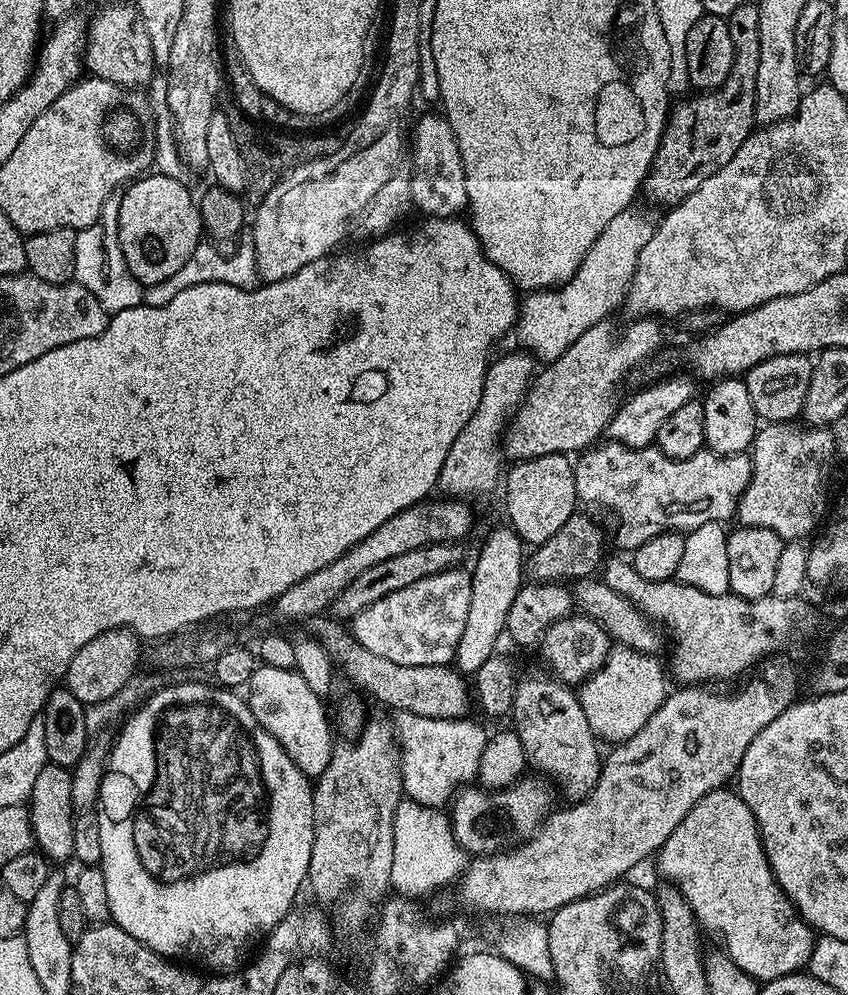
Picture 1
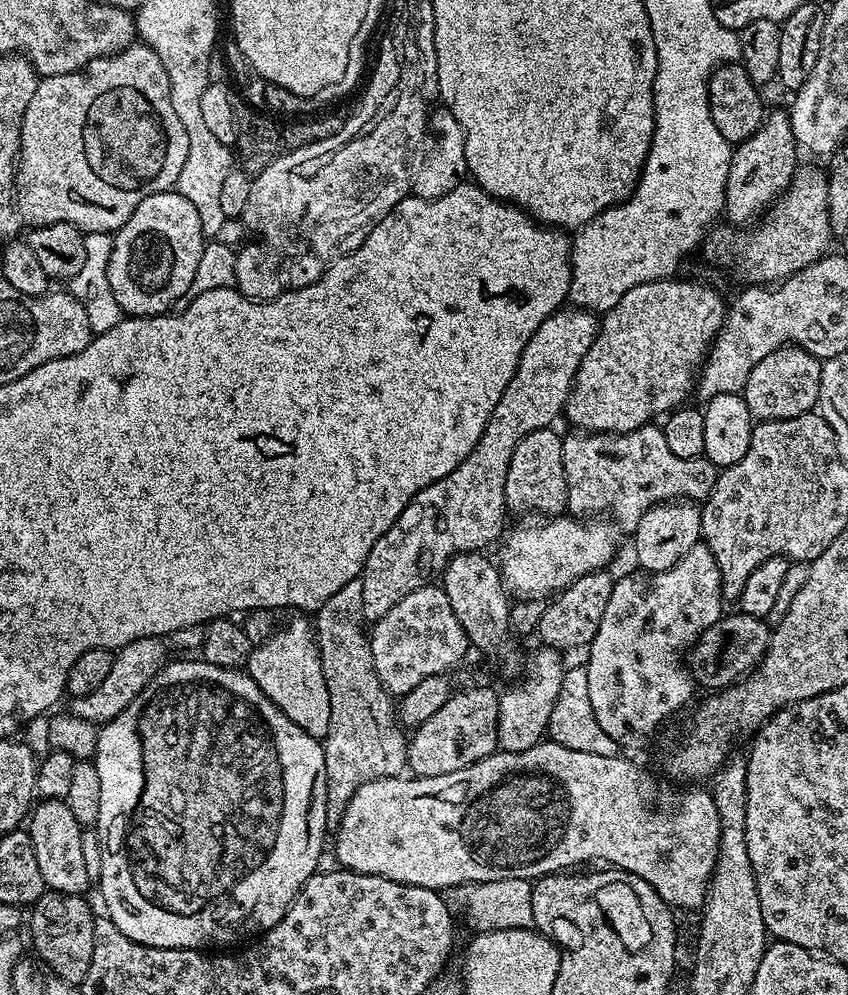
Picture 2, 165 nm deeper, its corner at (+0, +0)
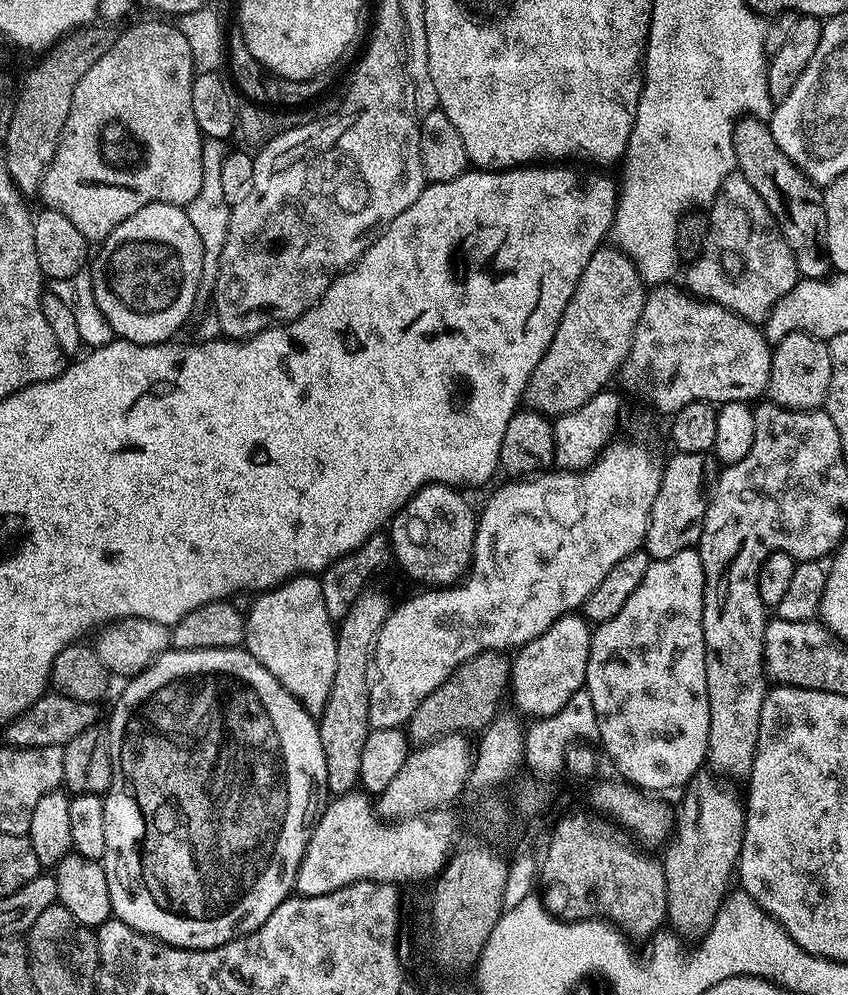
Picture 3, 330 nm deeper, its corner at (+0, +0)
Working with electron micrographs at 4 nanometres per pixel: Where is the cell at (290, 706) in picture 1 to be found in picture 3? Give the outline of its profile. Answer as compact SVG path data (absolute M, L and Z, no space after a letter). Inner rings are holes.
M312 574L295 576L278 588L259 593L246 613L244 625L246 651L258 658L311 716L319 718L326 698L330 698L330 686L334 686L337 630L330 614L326 614L319 579Z

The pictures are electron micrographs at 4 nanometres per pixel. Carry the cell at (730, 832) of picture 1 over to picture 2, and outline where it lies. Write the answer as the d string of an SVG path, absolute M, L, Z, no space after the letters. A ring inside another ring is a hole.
M541 742L525 752L501 752L466 766L462 770L454 770L450 774L437 776L418 776L415 778L401 778L387 776L381 780L371 780L350 798L346 810L340 815L336 828L336 860L341 869L362 874L385 876L394 882L413 884L423 888L437 890L453 890L460 885L482 884L498 882L499 879L524 879L535 882L541 876L550 876L561 870L572 870L575 864L584 864L587 860L605 860L605 865L620 868L630 874L638 874L658 895L668 904L669 908L703 909L704 897L708 894L708 881L712 879L712 871L716 865L716 855L720 845L720 819L718 808L714 806L711 791L688 792L680 800L676 813L667 812L664 808L647 808L644 804L652 804L659 798L660 792L656 784L632 760L623 760L623 755L603 756L602 754L582 754L582 750L570 750L561 744Z

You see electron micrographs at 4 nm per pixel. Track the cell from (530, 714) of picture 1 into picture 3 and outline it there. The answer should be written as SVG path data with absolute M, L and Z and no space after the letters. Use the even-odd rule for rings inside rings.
M427 484L406 502L406 506L390 521L390 552L400 563L400 568L412 580L421 580L421 585L446 588L455 586L467 577L472 566L472 551L476 541L477 513L464 501L465 493L451 484Z

